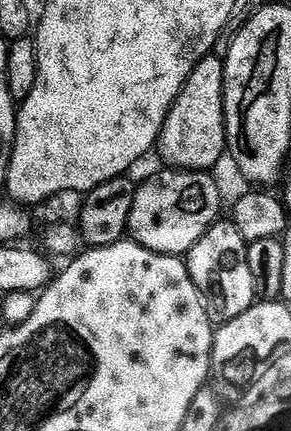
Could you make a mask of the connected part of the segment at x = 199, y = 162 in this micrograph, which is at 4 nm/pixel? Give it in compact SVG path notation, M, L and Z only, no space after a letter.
M220 55L204 56L191 70L181 93L161 126L156 151L173 170L209 172L226 155L225 142L225 62Z

